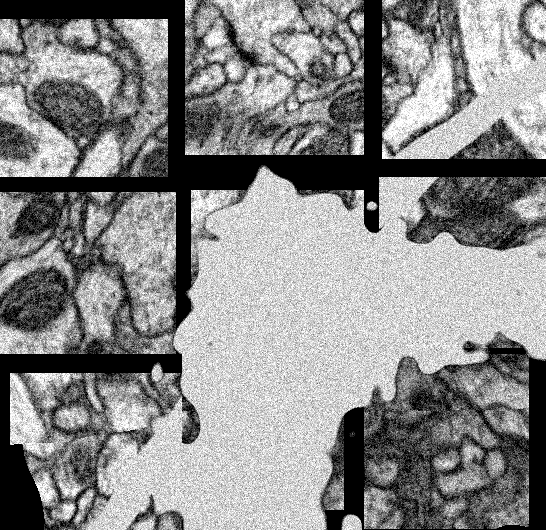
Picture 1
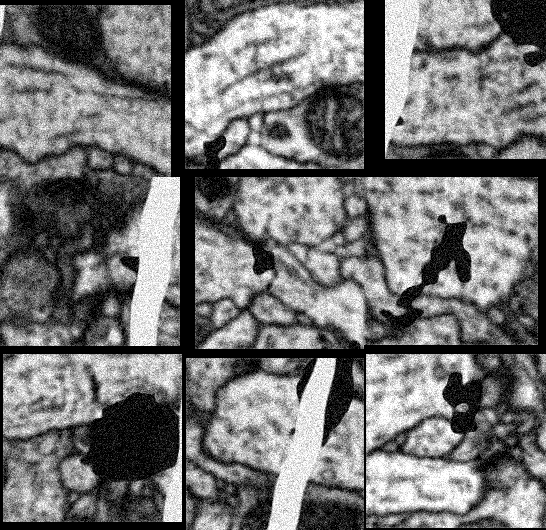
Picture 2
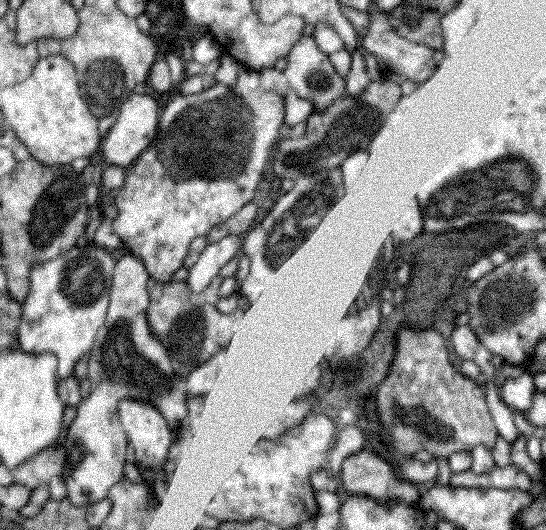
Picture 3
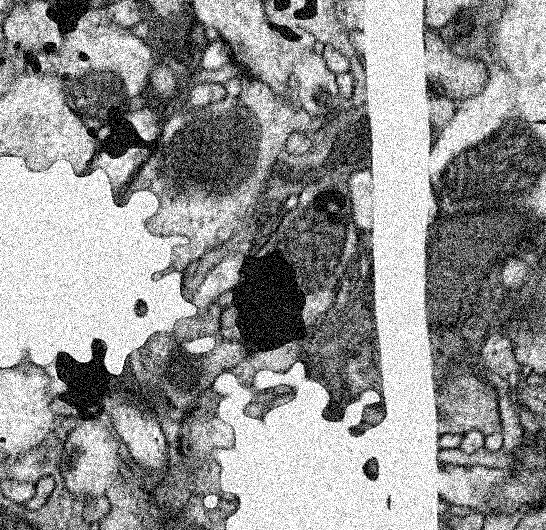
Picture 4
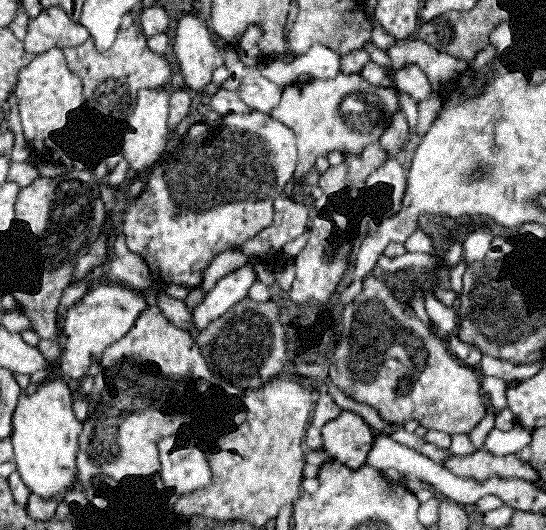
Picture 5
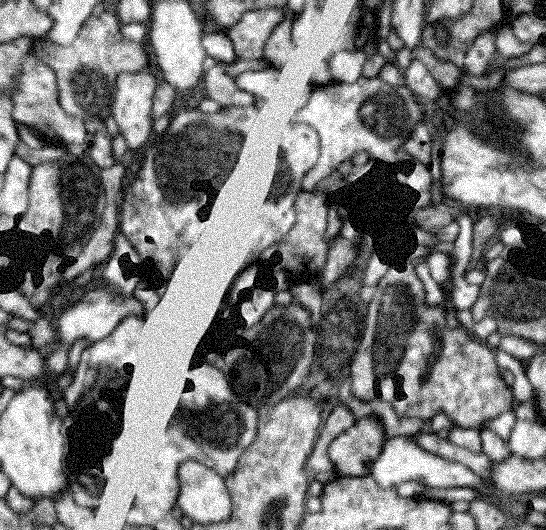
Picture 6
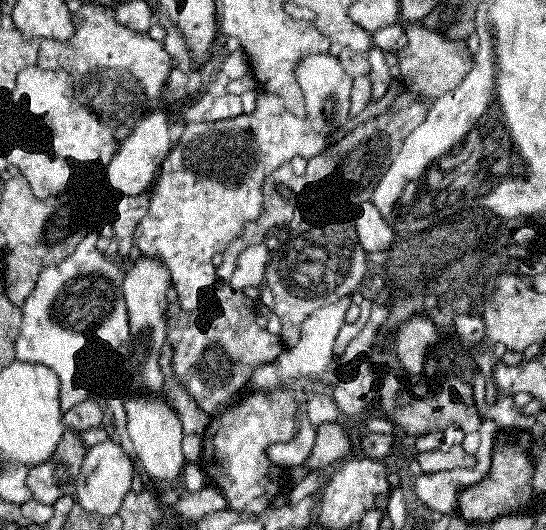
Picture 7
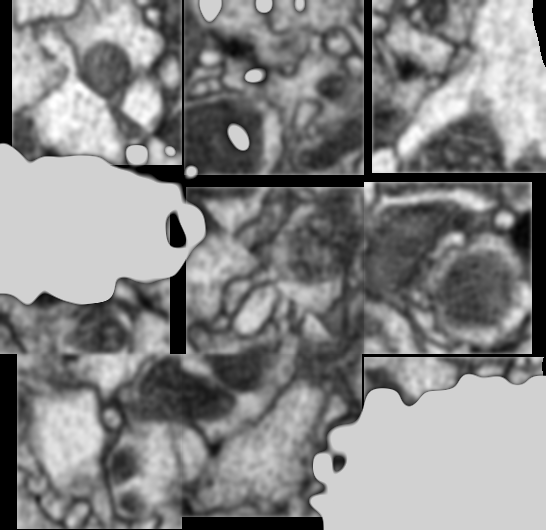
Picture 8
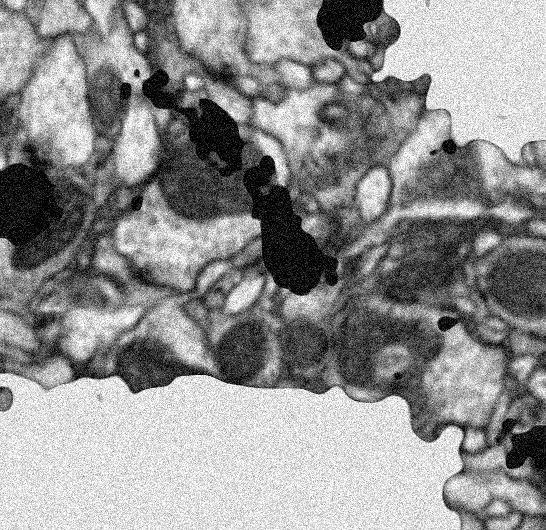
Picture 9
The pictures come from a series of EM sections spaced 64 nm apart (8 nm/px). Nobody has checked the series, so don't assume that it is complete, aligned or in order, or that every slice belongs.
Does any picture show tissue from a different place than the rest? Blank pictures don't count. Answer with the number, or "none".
2

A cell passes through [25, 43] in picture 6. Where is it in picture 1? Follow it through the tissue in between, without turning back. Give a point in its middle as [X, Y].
[18, 145]

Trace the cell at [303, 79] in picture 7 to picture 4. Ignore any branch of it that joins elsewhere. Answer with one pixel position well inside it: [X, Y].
[320, 94]

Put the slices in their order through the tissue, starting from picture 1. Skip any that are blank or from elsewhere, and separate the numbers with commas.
1, 7, 4, 3, 8, 9, 5, 6

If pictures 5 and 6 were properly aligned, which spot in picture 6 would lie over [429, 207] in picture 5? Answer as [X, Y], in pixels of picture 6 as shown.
[462, 203]

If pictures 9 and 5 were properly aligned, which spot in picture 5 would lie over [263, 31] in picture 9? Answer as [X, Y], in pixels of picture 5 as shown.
[302, 18]

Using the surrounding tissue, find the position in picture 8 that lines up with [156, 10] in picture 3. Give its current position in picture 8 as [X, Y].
[164, 1]

